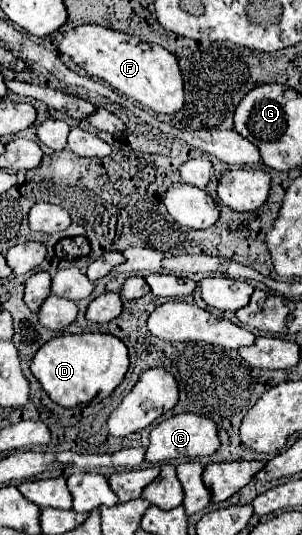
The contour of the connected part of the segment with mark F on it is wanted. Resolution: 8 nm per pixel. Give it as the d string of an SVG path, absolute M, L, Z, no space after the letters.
M80 25L62 33L58 49L60 53L66 53L90 77L106 81L110 87L122 91L154 113L176 113L184 105L184 85L178 61L160 45L144 43L134 35L126 35L110 27Z

